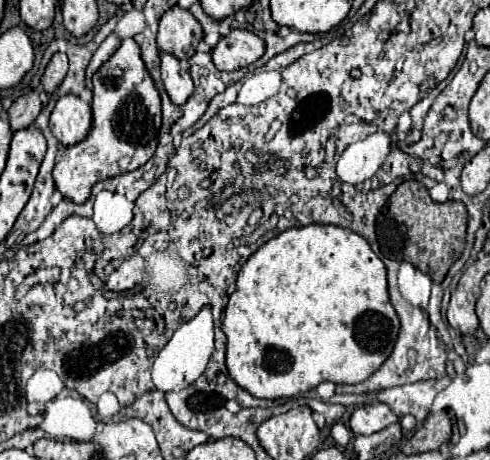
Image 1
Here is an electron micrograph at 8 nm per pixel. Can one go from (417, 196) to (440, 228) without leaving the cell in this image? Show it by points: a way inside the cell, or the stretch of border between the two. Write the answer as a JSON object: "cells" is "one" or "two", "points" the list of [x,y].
{"cells":"one","points":[[430,214]]}

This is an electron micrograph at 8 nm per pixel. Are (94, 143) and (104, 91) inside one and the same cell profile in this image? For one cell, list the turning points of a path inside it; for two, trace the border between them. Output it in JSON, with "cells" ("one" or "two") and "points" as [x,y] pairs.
{"cells":"one","points":[[103,120]]}

